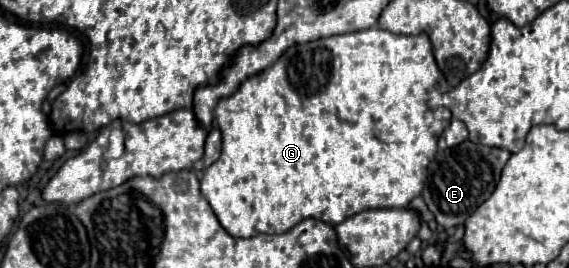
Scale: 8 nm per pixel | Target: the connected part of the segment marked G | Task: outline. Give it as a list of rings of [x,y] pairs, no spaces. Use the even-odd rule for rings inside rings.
[[[368,28],[360,32],[350,32],[350,34],[338,34],[330,38],[320,38],[308,44],[298,44],[288,48],[270,68],[262,70],[260,74],[248,78],[246,82],[240,84],[240,88],[228,96],[222,98],[216,104],[214,116],[218,120],[218,128],[222,132],[222,154],[220,158],[204,170],[204,176],[200,180],[200,190],[202,196],[210,202],[218,222],[222,228],[234,236],[234,238],[250,238],[256,234],[284,234],[290,228],[294,228],[298,222],[306,218],[316,218],[326,224],[340,224],[346,218],[370,210],[370,208],[408,208],[410,202],[420,196],[426,174],[428,174],[428,164],[436,156],[438,150],[438,138],[442,130],[450,124],[450,112],[446,108],[428,108],[428,98],[432,90],[436,92],[448,92],[448,82],[438,70],[432,54],[432,46],[426,34],[420,36],[398,36],[382,28]]]

